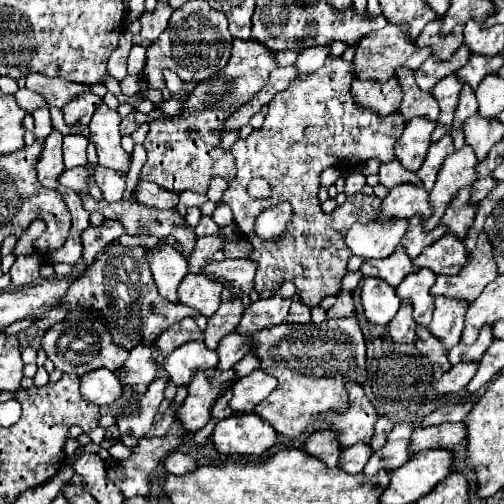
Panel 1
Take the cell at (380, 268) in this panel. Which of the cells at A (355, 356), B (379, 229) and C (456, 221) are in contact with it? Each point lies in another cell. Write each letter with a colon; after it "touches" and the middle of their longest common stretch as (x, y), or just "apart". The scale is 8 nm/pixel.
A: apart
B: touches (385, 256)
C: apart

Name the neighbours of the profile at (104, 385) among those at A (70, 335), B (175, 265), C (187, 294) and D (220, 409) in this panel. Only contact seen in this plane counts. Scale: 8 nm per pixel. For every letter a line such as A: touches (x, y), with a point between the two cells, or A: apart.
A: touches (100, 367)
B: apart
C: apart
D: apart

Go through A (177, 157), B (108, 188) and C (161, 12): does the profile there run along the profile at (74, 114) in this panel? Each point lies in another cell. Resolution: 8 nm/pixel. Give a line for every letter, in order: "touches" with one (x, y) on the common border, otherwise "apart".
A: apart
B: apart
C: apart

